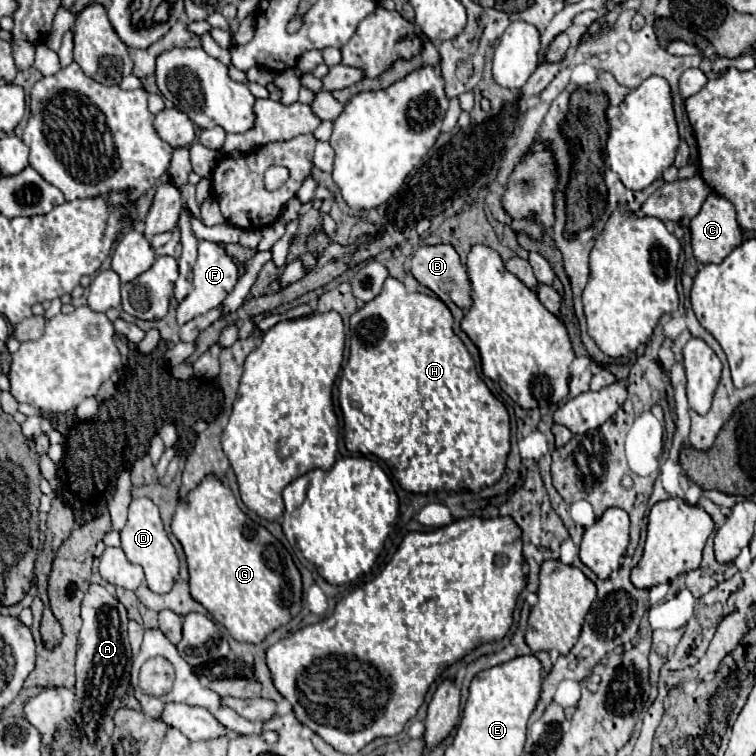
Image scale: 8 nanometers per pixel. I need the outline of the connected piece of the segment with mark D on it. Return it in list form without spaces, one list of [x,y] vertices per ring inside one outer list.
[[[134,498],[130,502],[130,508],[128,508],[128,520],[126,520],[126,526],[120,530],[120,544],[122,544],[122,550],[128,558],[128,562],[132,564],[138,564],[144,568],[144,574],[146,574],[146,584],[152,592],[156,594],[164,594],[172,588],[176,576],[178,576],[178,556],[174,552],[174,546],[170,544],[166,532],[164,532],[164,526],[162,526],[162,520],[160,520],[160,514],[158,514],[158,508],[154,506],[152,500],[148,498]]]

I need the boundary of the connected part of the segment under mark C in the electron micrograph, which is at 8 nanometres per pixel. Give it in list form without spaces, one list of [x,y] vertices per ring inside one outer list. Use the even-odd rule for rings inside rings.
[[[714,192],[706,198],[706,202],[700,208],[700,212],[692,218],[690,232],[692,232],[694,256],[702,264],[722,262],[744,240],[742,238],[742,228],[736,222],[736,210],[734,210],[734,206],[724,196],[718,196]]]

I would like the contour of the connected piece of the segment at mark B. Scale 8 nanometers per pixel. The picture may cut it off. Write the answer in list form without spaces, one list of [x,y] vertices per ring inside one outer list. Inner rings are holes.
[[[450,244],[418,248],[412,256],[412,276],[438,298],[448,298],[458,308],[470,308],[470,282]]]

